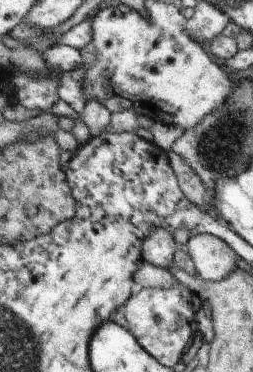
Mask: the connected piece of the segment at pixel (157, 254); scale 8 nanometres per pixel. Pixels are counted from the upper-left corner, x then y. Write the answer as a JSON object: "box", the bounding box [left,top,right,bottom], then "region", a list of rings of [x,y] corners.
{"box":[144,228,179,271],"region":[[[157,228],[144,243],[144,259],[168,271],[178,259],[179,251],[173,234],[165,228]]]}

